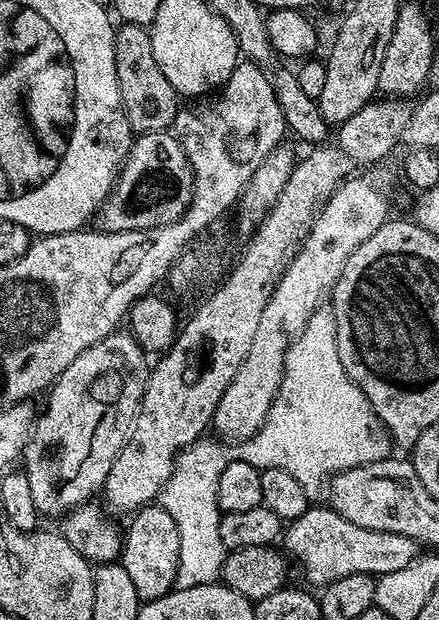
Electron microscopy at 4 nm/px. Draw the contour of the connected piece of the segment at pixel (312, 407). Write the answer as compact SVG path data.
M318 308L302 334L288 347L282 382L260 431L247 441L237 443L203 435L182 450L174 461L172 475L162 488L160 503L176 519L180 541L190 545L186 549L190 553L186 557L186 589L211 584L221 574L227 550L220 543L222 513L216 499L216 483L228 463L268 463L271 469L288 471L307 495L315 495L321 489L323 492L335 473L382 461L391 449L392 442L375 417L370 401L352 383L348 371L344 371L344 363L340 363L333 308Z

